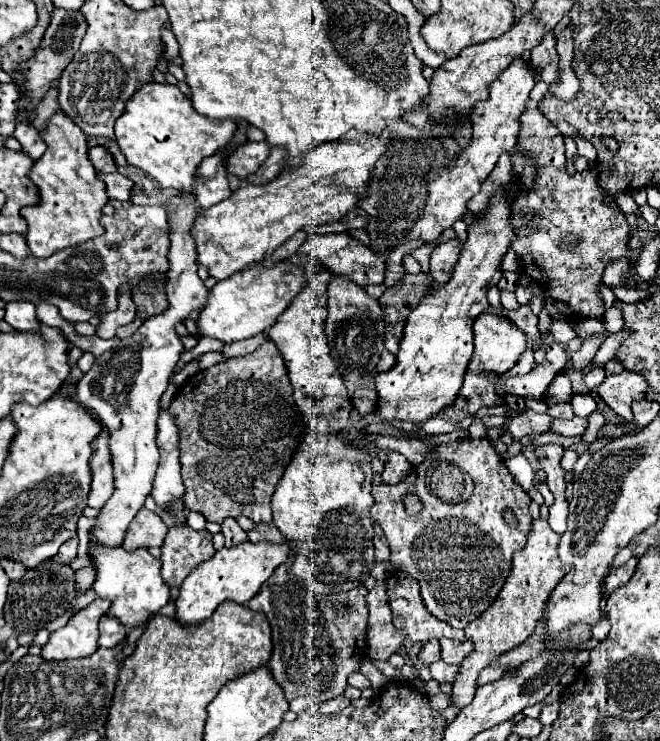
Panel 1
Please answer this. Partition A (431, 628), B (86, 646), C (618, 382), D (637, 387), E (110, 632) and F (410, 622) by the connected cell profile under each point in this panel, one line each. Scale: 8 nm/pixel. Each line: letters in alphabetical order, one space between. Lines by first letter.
A F
B
C D
E

